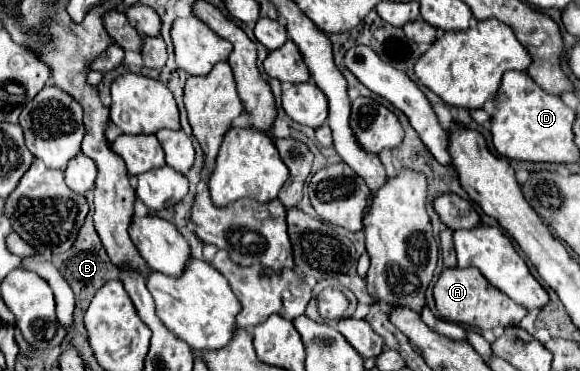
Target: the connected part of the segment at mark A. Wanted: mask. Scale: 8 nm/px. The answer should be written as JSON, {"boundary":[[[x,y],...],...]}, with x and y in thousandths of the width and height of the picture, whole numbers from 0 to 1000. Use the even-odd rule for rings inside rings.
{"boundary":[[[767,722],[747,776],[747,798],[760,857],[795,879],[805,873],[809,884],[822,884],[822,889],[891,879],[898,857],[909,846],[902,825],[884,814],[874,792],[867,792],[853,771],[847,771],[822,722],[802,722],[802,728]]]}

